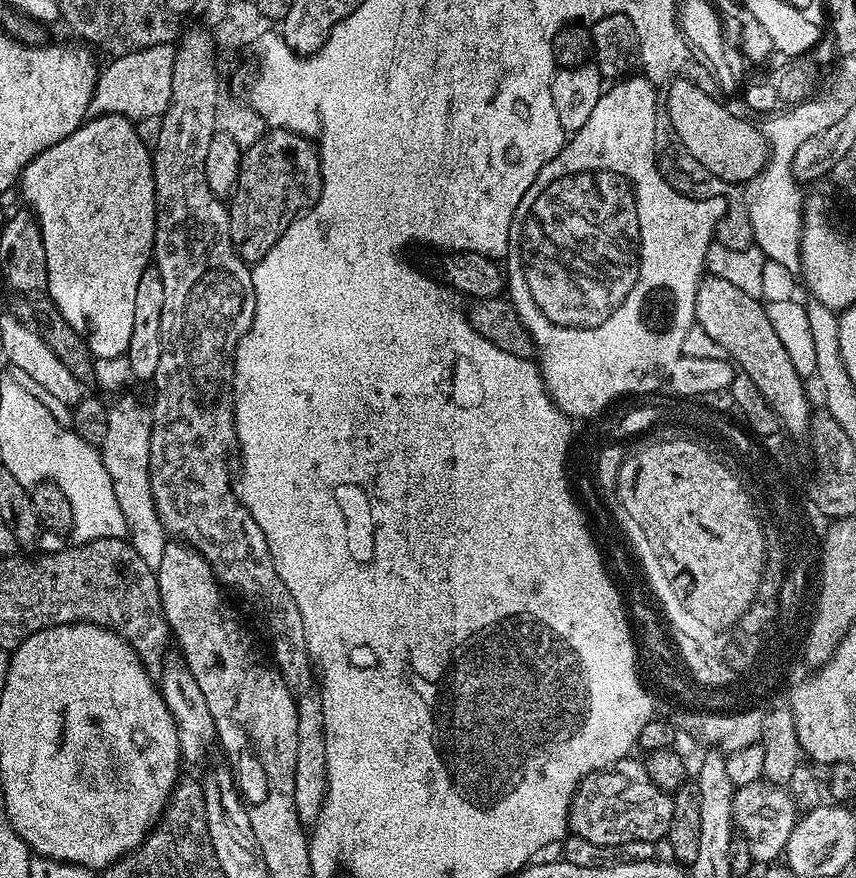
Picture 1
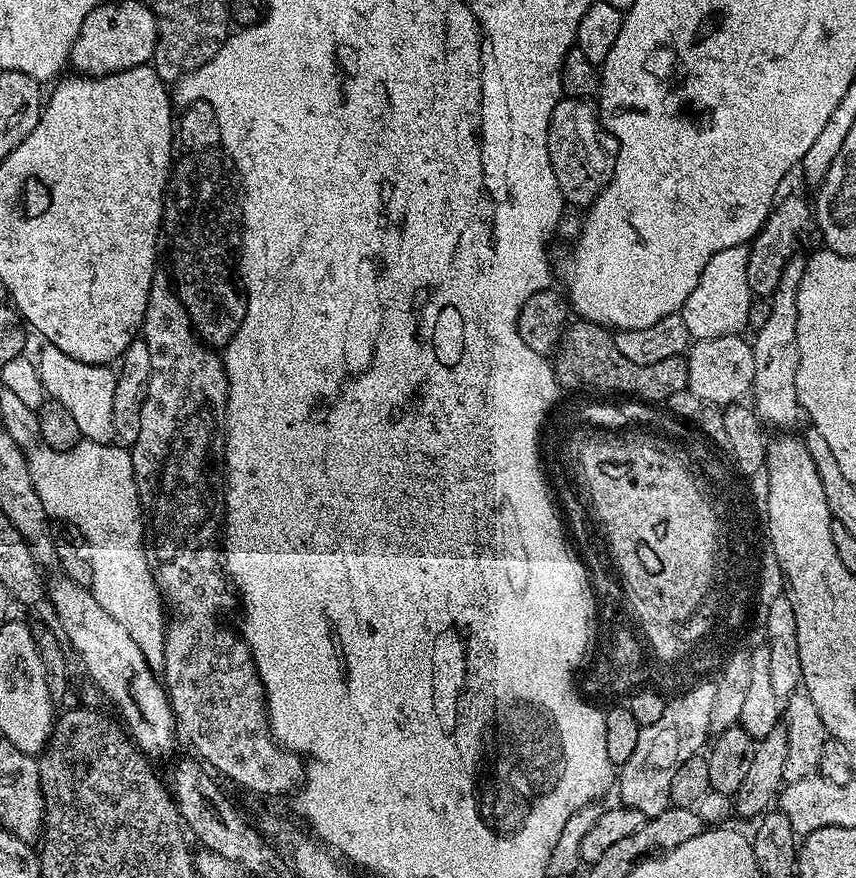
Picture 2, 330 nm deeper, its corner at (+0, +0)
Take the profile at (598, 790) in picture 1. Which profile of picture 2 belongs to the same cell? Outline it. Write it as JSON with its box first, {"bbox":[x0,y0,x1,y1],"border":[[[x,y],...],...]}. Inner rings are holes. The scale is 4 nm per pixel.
{"bbox":[618,682,716,818],"border":[[[709,682],[706,685],[694,685],[681,694],[673,695],[664,705],[662,718],[641,728],[633,754],[618,772],[619,803],[623,807],[642,810],[647,818],[662,814],[672,804],[670,782],[678,766],[682,766],[686,758],[697,755],[709,743],[708,728],[710,714],[714,709],[715,690],[716,685]]]}

